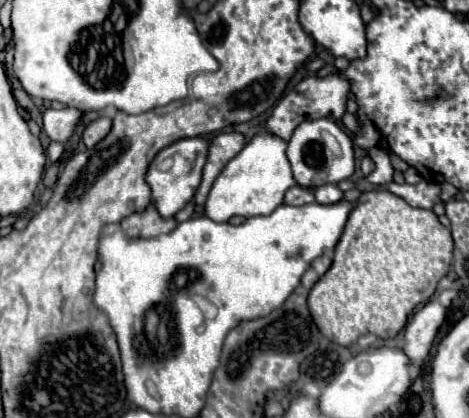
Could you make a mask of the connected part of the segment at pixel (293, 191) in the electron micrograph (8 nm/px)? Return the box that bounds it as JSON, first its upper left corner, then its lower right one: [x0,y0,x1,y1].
[284,185,314,205]

